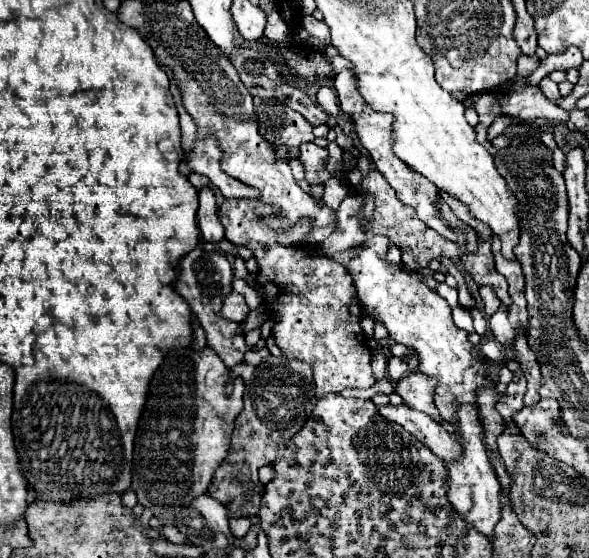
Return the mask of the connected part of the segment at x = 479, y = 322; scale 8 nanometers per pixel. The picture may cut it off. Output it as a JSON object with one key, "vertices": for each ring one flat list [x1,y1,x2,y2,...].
{"vertices":[[472,309,470,313,472,313,472,319,474,319,474,329,476,329,476,333,478,333,478,335,484,335,486,329,488,329,488,321,486,321,484,313,478,311,478,309]]}

